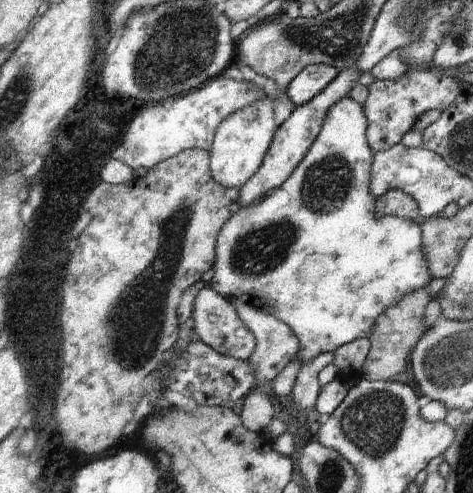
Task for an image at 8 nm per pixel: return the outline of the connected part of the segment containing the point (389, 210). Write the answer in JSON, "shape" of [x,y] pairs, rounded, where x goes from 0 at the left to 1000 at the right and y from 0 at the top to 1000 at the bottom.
{"shape":[[[827,385],[793,404],[793,432],[803,444],[839,442],[863,444],[890,456],[901,442],[892,442],[884,430],[884,416],[871,400],[844,385]]]}

